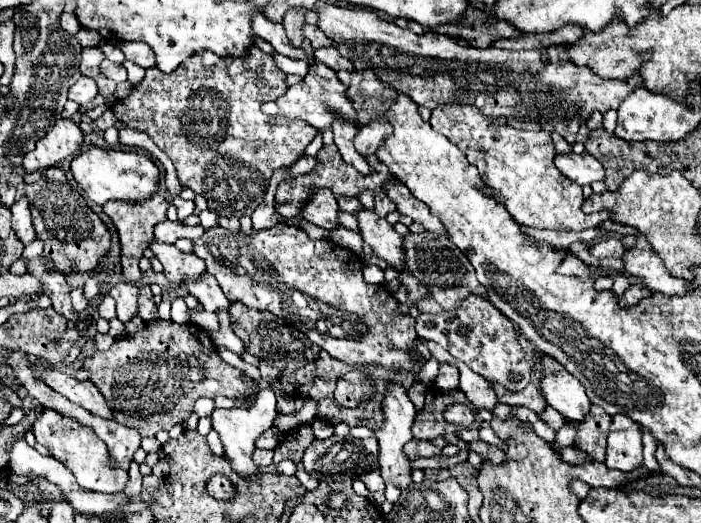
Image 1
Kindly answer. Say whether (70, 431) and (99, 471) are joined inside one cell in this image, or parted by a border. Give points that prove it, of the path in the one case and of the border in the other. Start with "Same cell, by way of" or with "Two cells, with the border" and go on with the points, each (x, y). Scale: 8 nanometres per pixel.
Same cell, by way of (80, 454)

